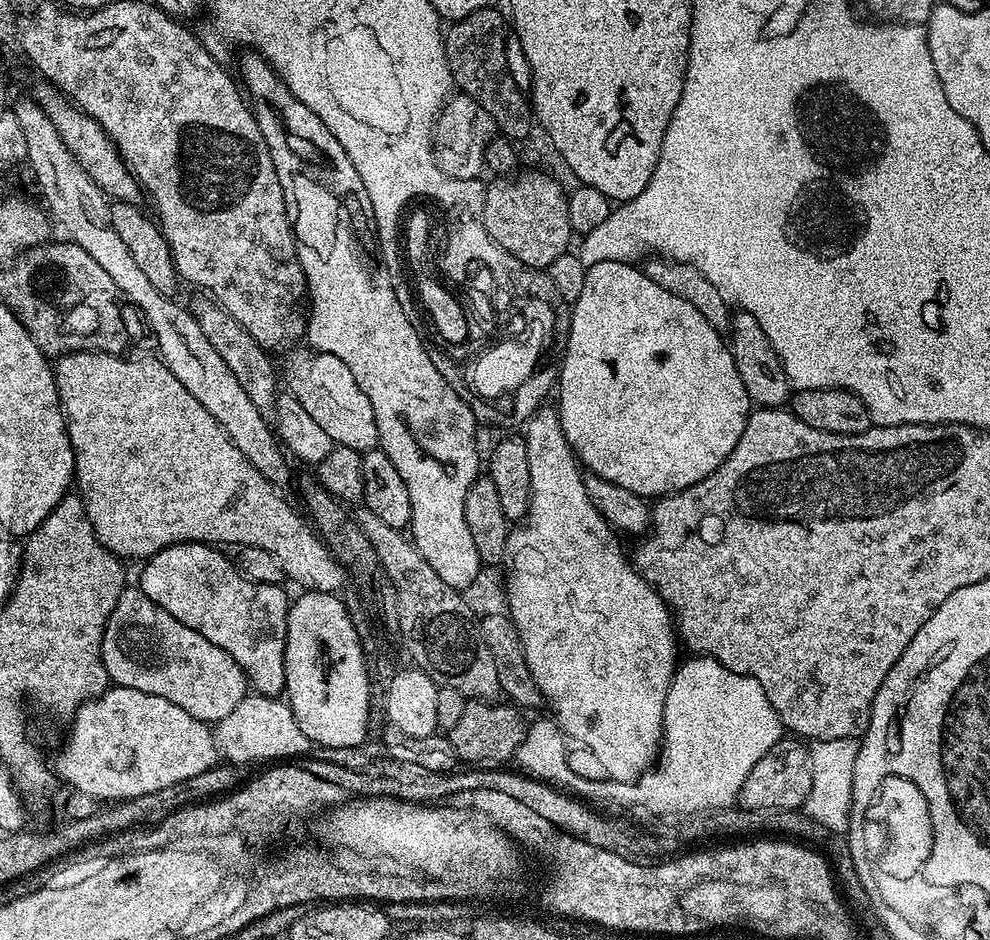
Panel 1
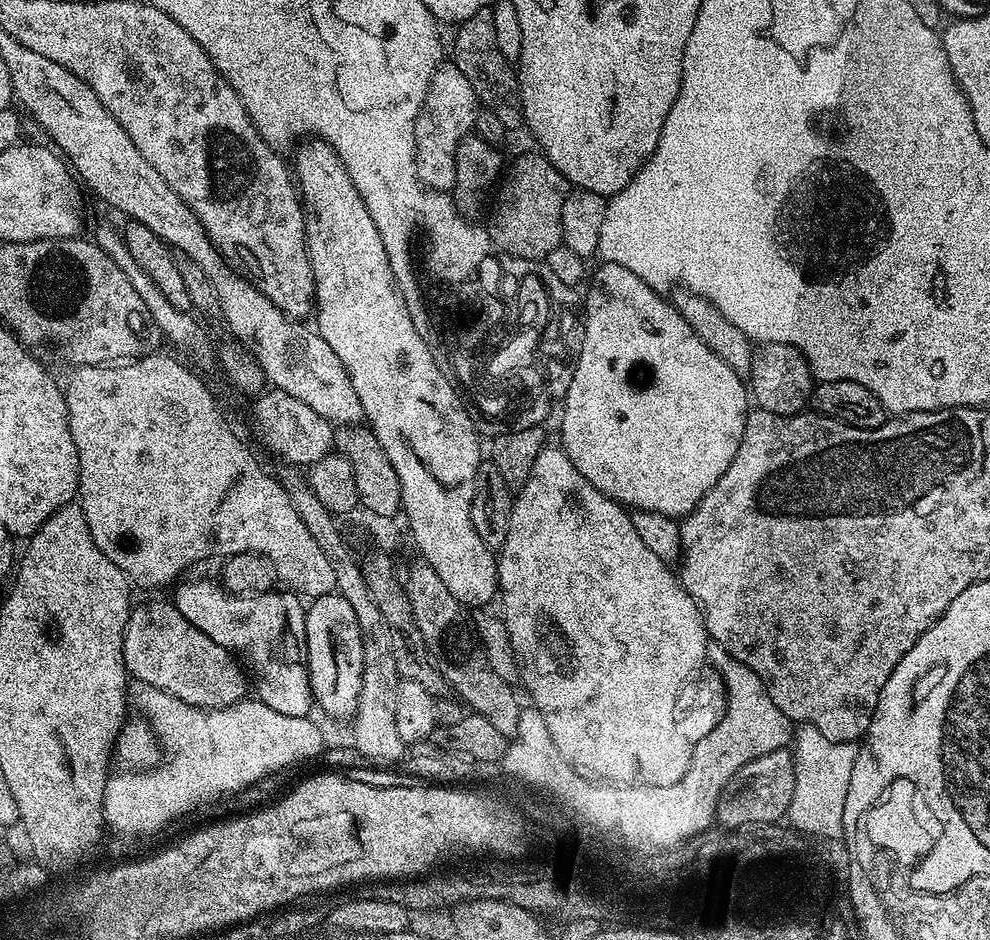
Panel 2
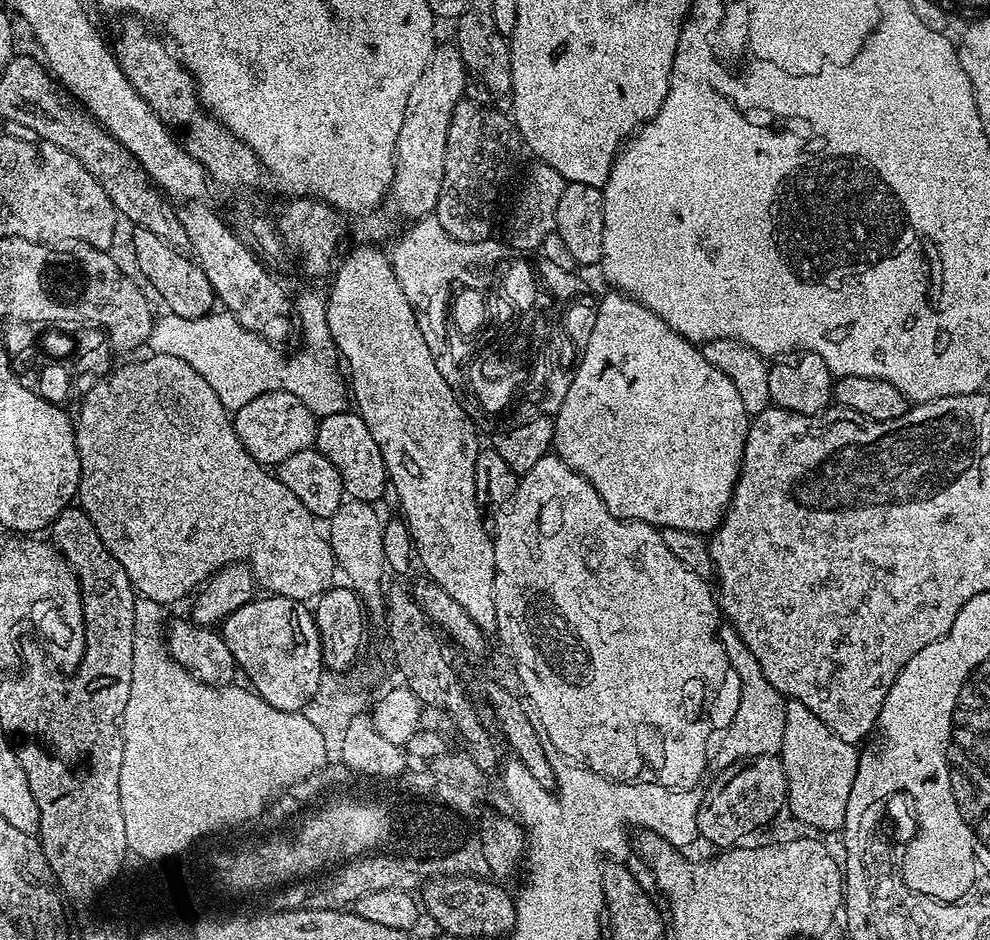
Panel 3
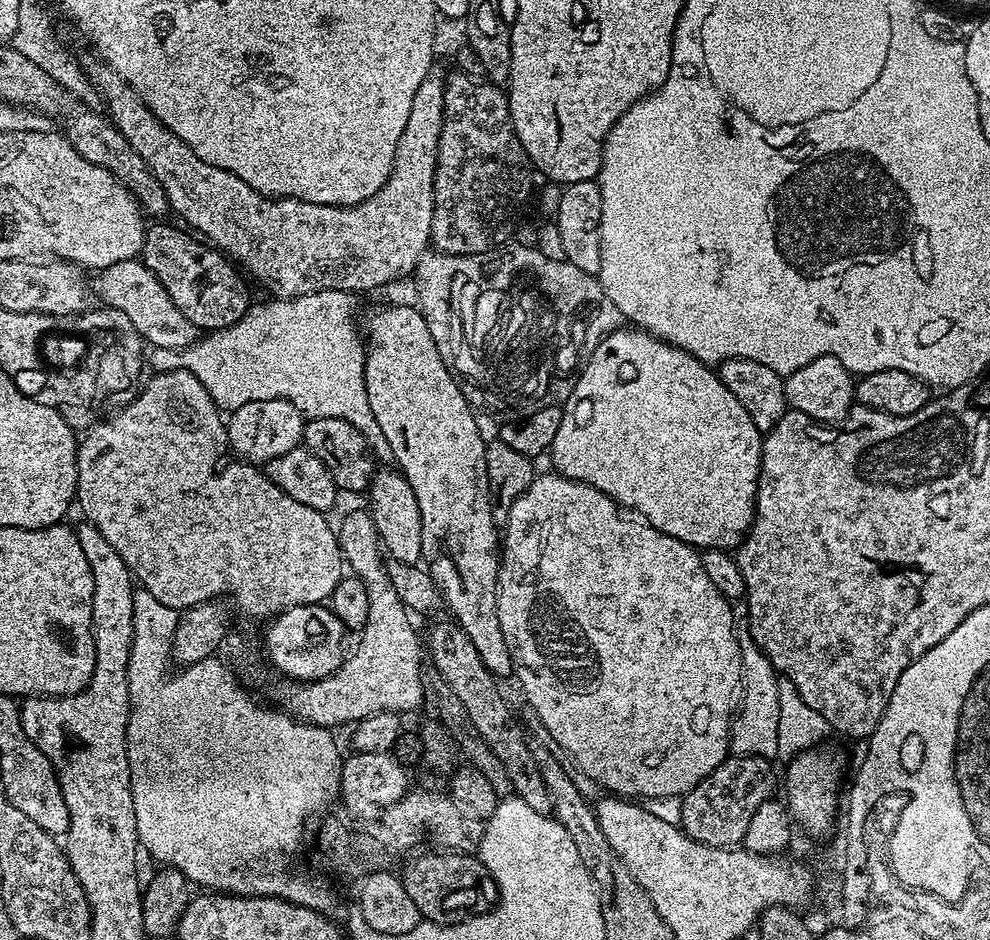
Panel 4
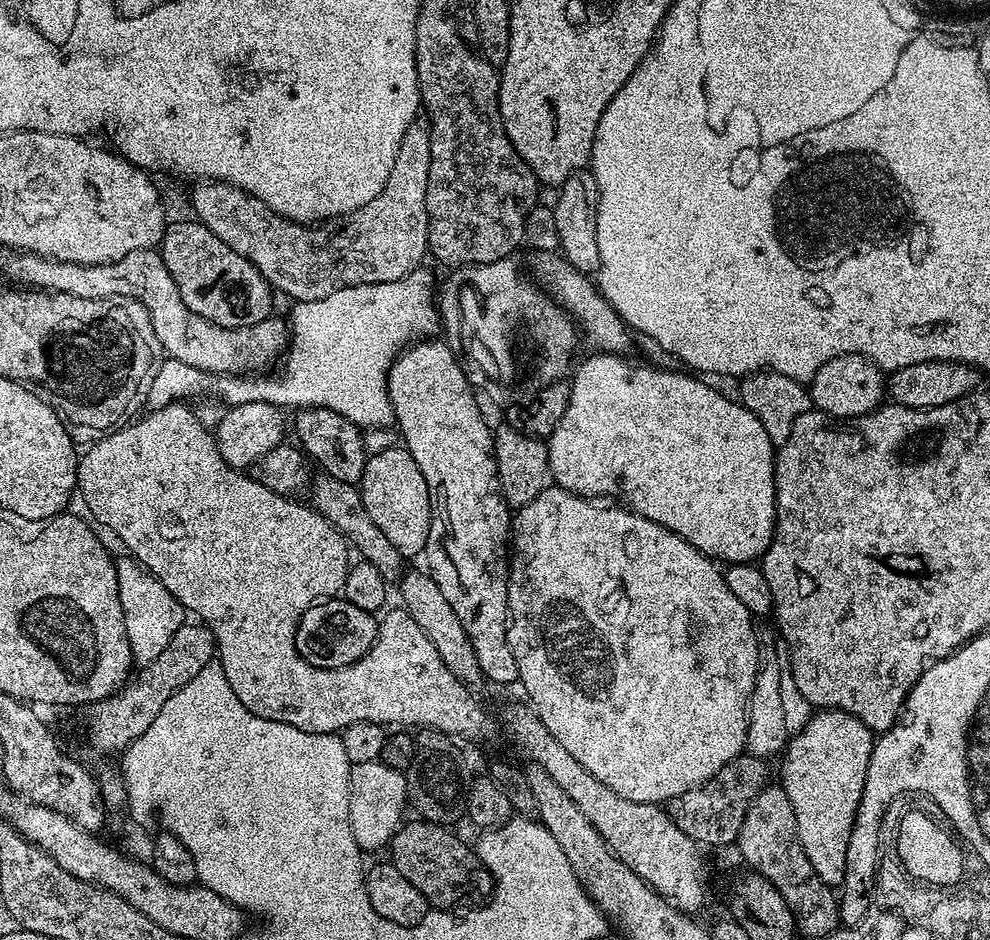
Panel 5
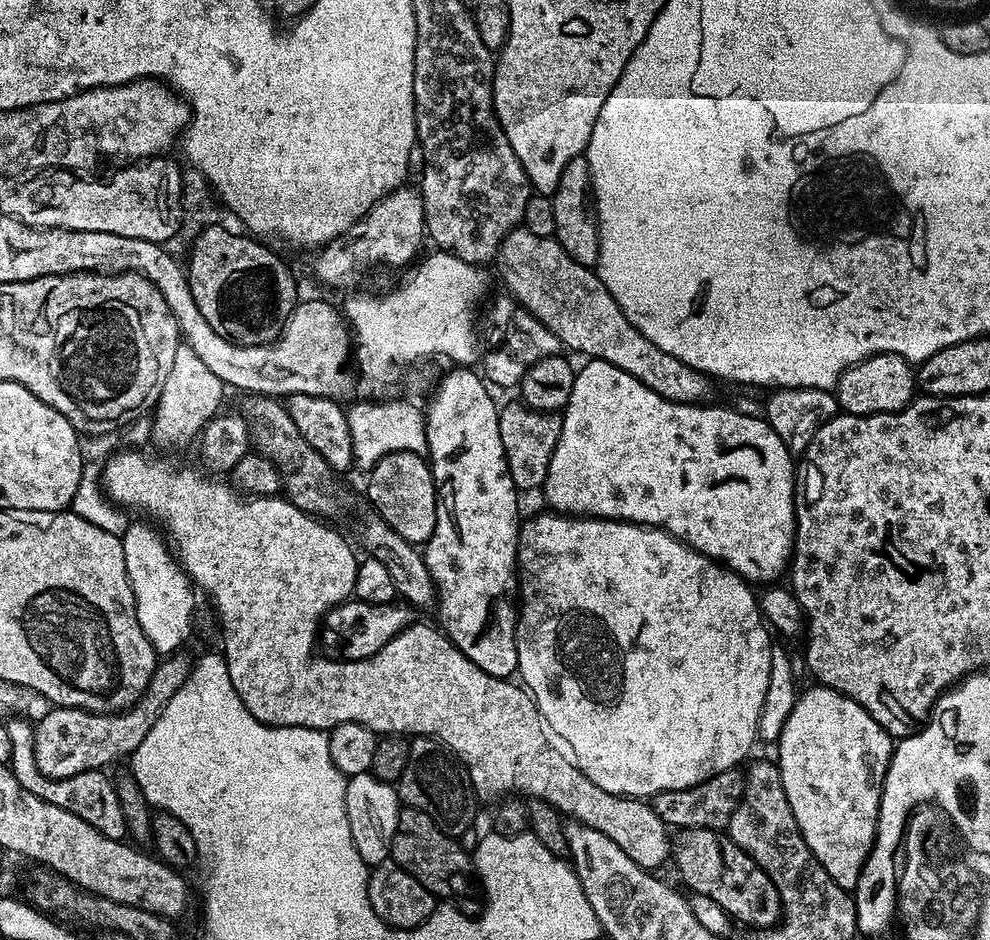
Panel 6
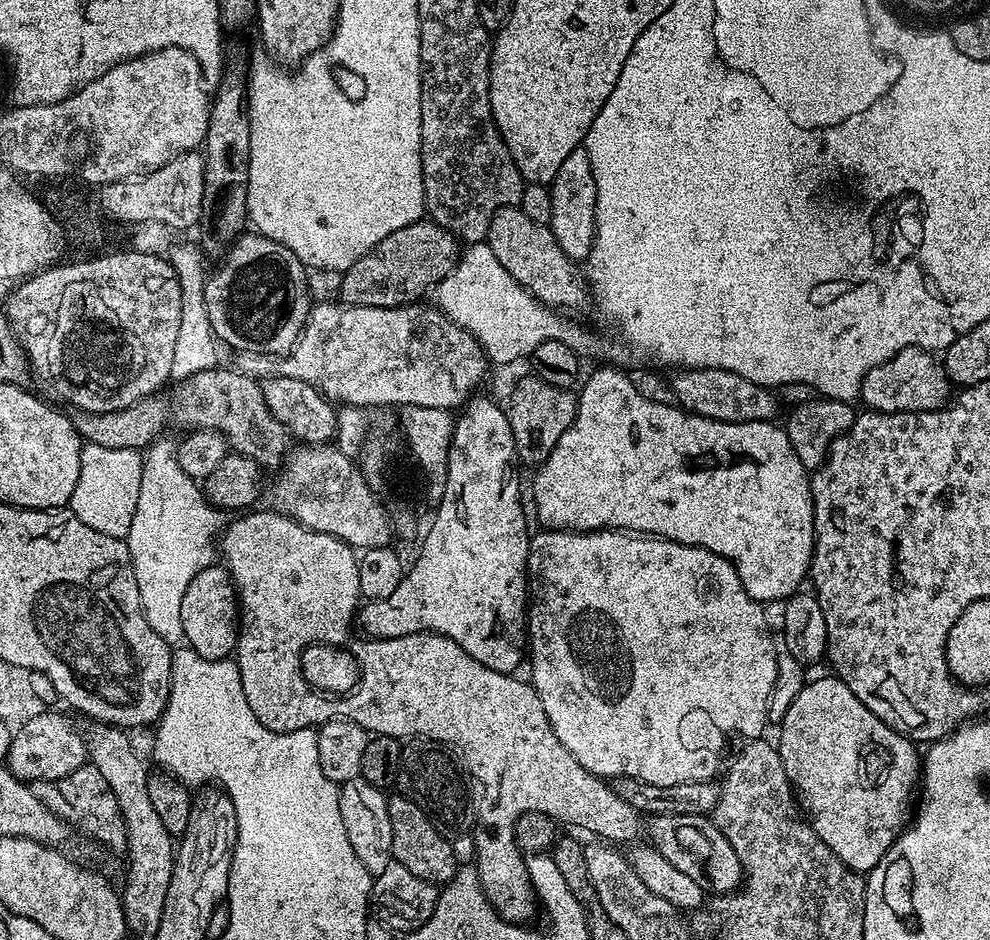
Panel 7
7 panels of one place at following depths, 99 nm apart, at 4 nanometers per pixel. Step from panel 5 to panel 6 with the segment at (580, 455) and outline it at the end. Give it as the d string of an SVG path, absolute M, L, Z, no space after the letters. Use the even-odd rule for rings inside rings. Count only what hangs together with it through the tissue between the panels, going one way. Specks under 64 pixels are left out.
M589 359L589 360L588 360L588 361L587 361L587 362L584 362L584 365L582 365L582 366L581 366L581 365L579 365L579 368L578 368L578 371L577 371L577 373L576 373L576 377L575 377L575 378L574 378L574 390L570 390L570 398L569 398L569 399L568 399L568 404L567 404L567 405L566 405L566 407L565 407L565 408L564 408L564 409L562 409L562 419L561 419L561 421L560 421L560 437L559 437L559 438L558 438L558 446L554 446L554 454L553 454L553 455L552 455L552 457L551 457L551 458L550 458L550 470L549 470L549 471L548 471L548 473L547 473L547 474L546 474L546 482L545 482L545 483L544 483L544 487L543 487L543 489L542 489L542 495L544 495L544 500L545 500L545 502L546 502L546 503L548 503L548 504L545 504L545 505L547 505L547 507L548 507L548 508L549 508L549 509L551 509L551 511L553 511L553 512L558 512L558 513L561 513L561 514L563 514L563 515L566 515L566 516L591 516L591 517L593 517L593 518L599 518L599 519L602 519L602 520L627 520L627 521L628 521L628 523L629 523L629 524L643 524L643 525L645 525L645 526L647 526L647 527L650 527L650 528L661 528L661 529L662 529L662 530L663 530L663 532L666 532L666 533L668 533L668 535L670 535L670 536L675 536L675 537L676 537L676 539L678 539L678 540L683 540L683 541L684 541L684 543L685 543L685 544L689 544L689 545L690 545L690 547L692 547L692 548L693 548L693 549L694 549L694 550L698 550L698 551L699 551L699 552L701 552L701 554L702 554L702 555L703 555L703 556L709 556L709 558L710 558L710 559L712 559L712 560L715 560L715 561L717 561L717 562L719 562L719 563L721 563L721 564L723 564L723 565L724 565L724 567L725 567L725 568L731 568L731 569L732 569L732 571L733 571L733 572L736 572L736 573L737 573L737 574L739 574L739 575L740 575L740 576L741 576L741 577L742 577L742 579L743 579L743 580L747 580L747 581L748 581L748 583L749 583L749 585L752 585L752 586L757 586L757 585L756 585L756 584L760 584L760 585L759 585L759 586L768 586L768 585L771 585L771 584L772 584L772 583L773 583L773 582L776 582L776 581L779 581L779 580L776 580L776 579L778 579L778 578L779 578L779 576L780 576L780 575L782 575L782 574L783 574L783 572L784 572L784 575L785 575L785 573L787 573L787 572L788 572L788 571L789 571L789 568L790 568L790 561L791 561L791 559L792 559L792 545L793 545L793 544L795 544L795 543L796 543L796 489L797 489L797 487L798 487L798 468L797 468L797 465L796 465L796 464L795 464L795 463L794 463L794 454L793 454L793 453L792 453L792 452L791 452L791 450L790 450L790 449L788 449L788 448L787 448L787 447L786 447L786 445L784 445L784 443L783 443L783 442L782 442L782 438L778 438L778 434L777 434L777 433L776 433L776 432L775 432L775 430L773 430L773 429L772 429L772 427L771 427L771 426L770 426L770 425L768 425L768 421L767 421L767 419L764 419L764 418L761 418L761 417L760 417L760 416L759 416L759 415L757 415L757 416L758 416L758 417L756 417L756 416L747 416L747 414L746 414L746 413L744 413L744 412L735 412L735 410L734 410L734 409L732 409L732 408L708 408L708 407L712 407L712 406L705 406L705 405L704 405L704 404L703 404L703 403L699 403L699 404L679 404L679 403L678 403L678 402L674 402L674 401L673 401L673 400L667 400L667 399L666 399L666 398L662 398L662 394L658 394L658 393L657 393L657 392L655 392L655 391L654 391L654 390L650 390L650 386L646 386L646 385L645 385L645 384L643 384L643 383L642 383L642 382L638 382L638 378L634 378L634 377L633 377L633 376L631 376L631 375L630 375L630 374L626 374L626 370L622 370L622 369L621 369L621 368L619 368L619 367L618 367L618 366L614 366L614 365L613 365L613 364L611 364L611 363L610 363L610 362L602 362L602 361L601 361L601 360L593 360L593 359Z

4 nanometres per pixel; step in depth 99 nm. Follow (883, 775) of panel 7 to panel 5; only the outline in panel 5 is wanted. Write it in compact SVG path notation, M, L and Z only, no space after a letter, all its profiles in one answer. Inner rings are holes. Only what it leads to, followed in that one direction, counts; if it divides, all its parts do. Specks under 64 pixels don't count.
M830 708L813 714L805 728L789 739L782 753L782 787L786 790L786 798L790 798L790 806L794 806L800 845L818 878L833 886L844 882L847 850L852 827L856 824L873 743L873 732L857 716Z

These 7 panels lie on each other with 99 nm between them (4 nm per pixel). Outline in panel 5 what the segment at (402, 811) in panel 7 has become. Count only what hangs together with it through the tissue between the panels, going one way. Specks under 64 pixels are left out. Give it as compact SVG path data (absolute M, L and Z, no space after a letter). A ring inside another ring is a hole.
M419 818L410 820L396 829L390 845L390 862L400 871L402 878L406 878L410 886L415 886L433 909L464 910L460 908L467 904L483 905L493 893L493 880L477 853L471 847L468 849L443 824L432 824Z

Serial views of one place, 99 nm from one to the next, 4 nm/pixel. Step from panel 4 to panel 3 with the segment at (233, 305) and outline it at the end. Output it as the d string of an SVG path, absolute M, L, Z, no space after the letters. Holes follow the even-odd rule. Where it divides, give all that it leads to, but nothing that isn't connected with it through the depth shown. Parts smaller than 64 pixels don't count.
M136 228L133 233L132 256L136 259L136 268L144 275L143 283L160 295L161 302L168 307L165 309L178 318L202 318L209 315L214 308L214 293L210 278L196 260L191 255L166 246L166 242L150 234L150 230Z

